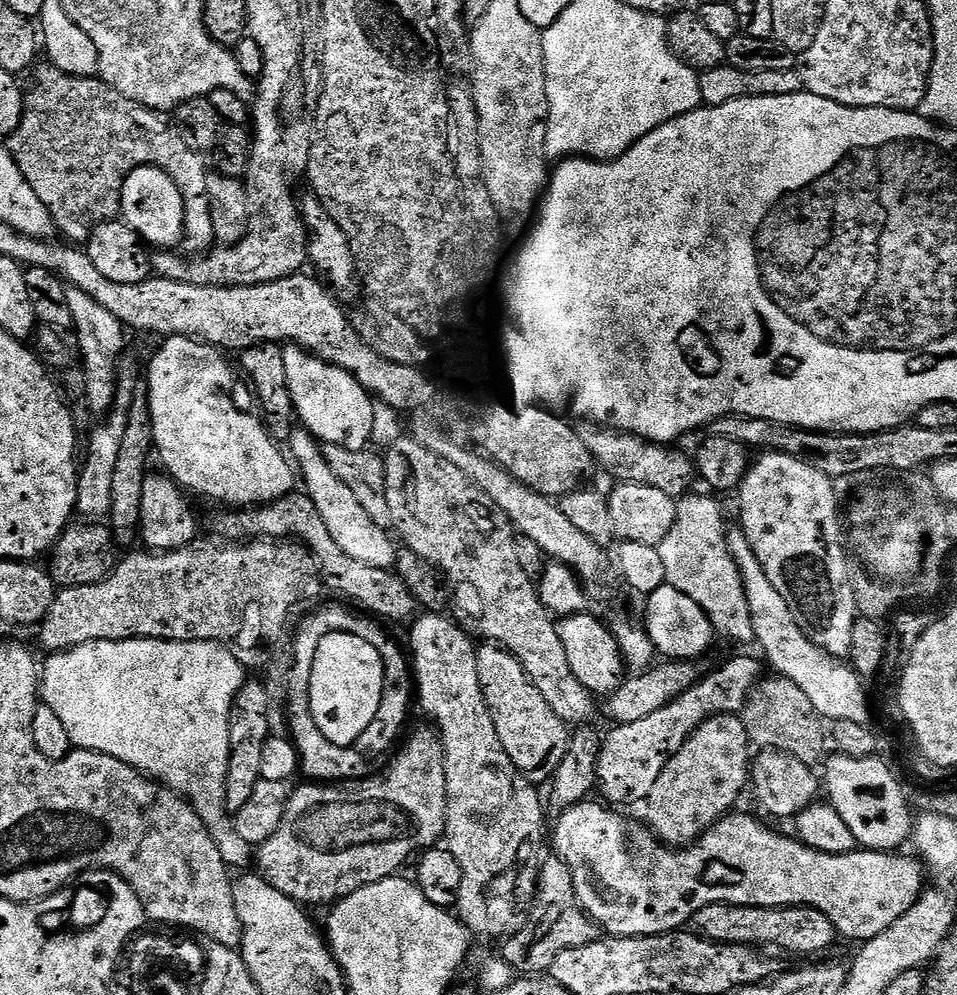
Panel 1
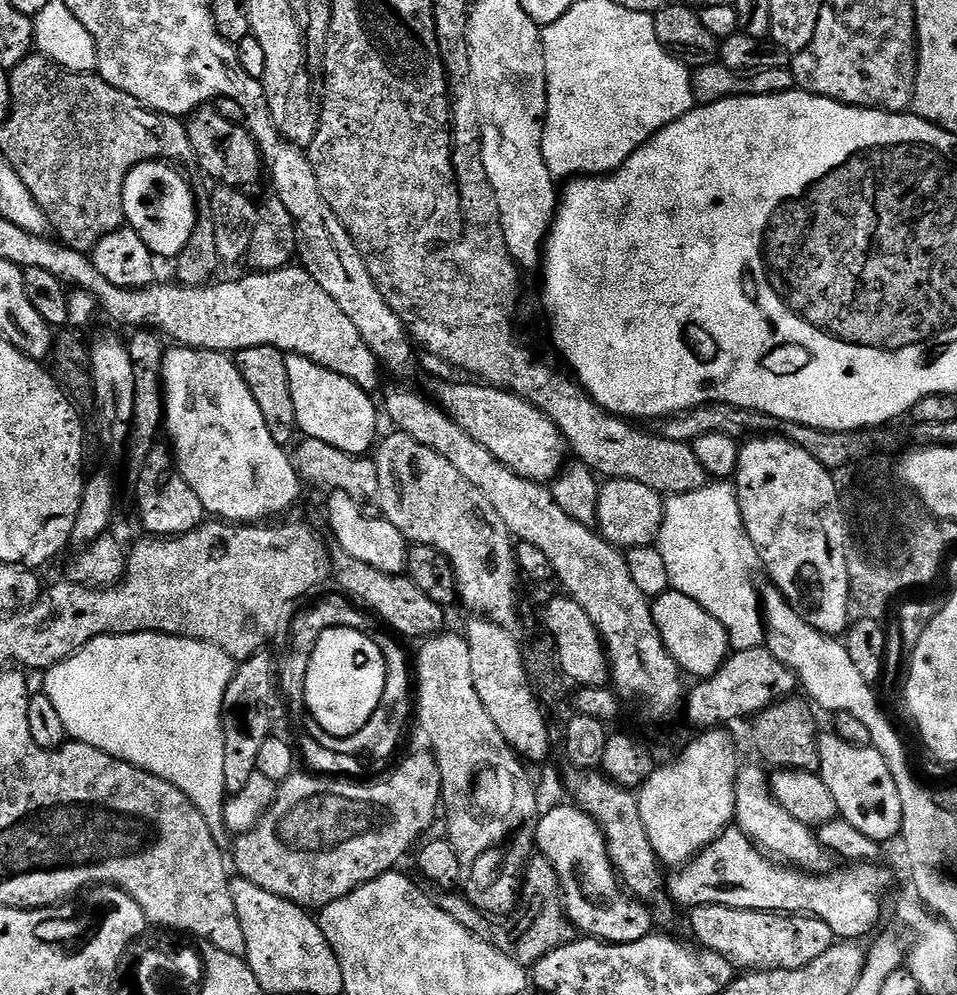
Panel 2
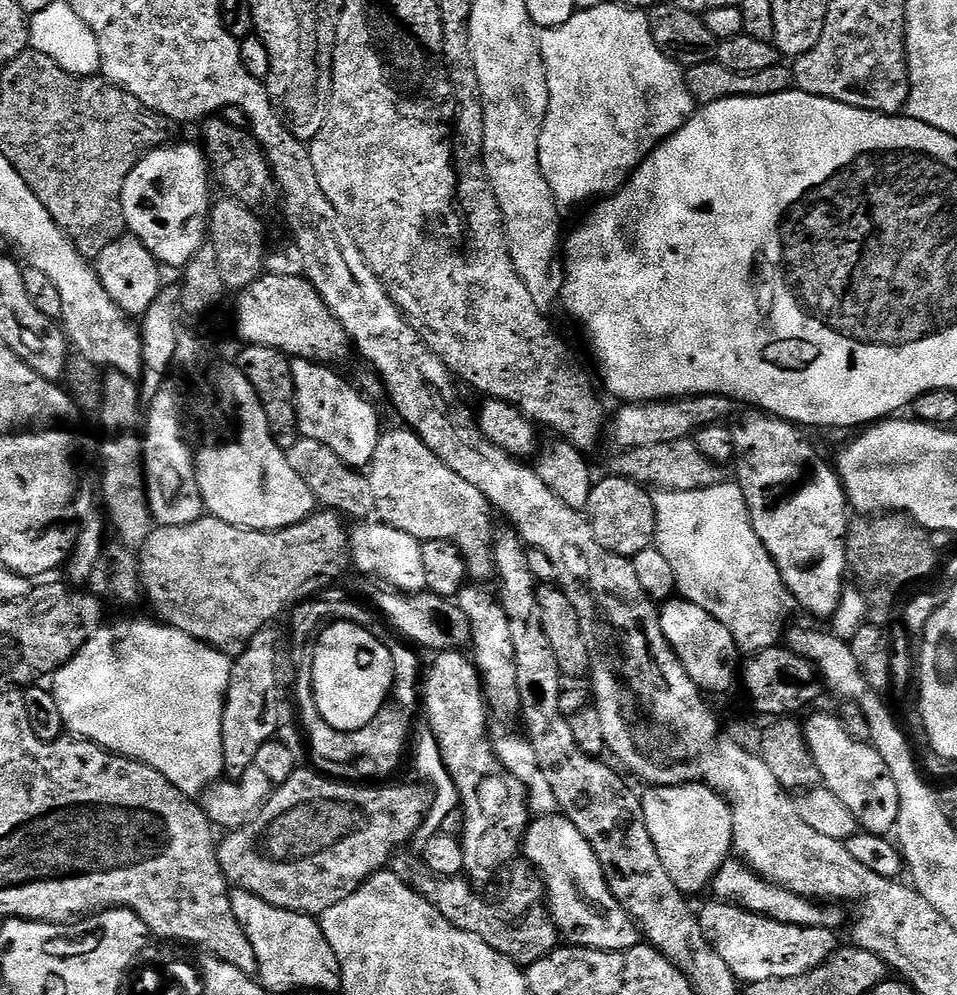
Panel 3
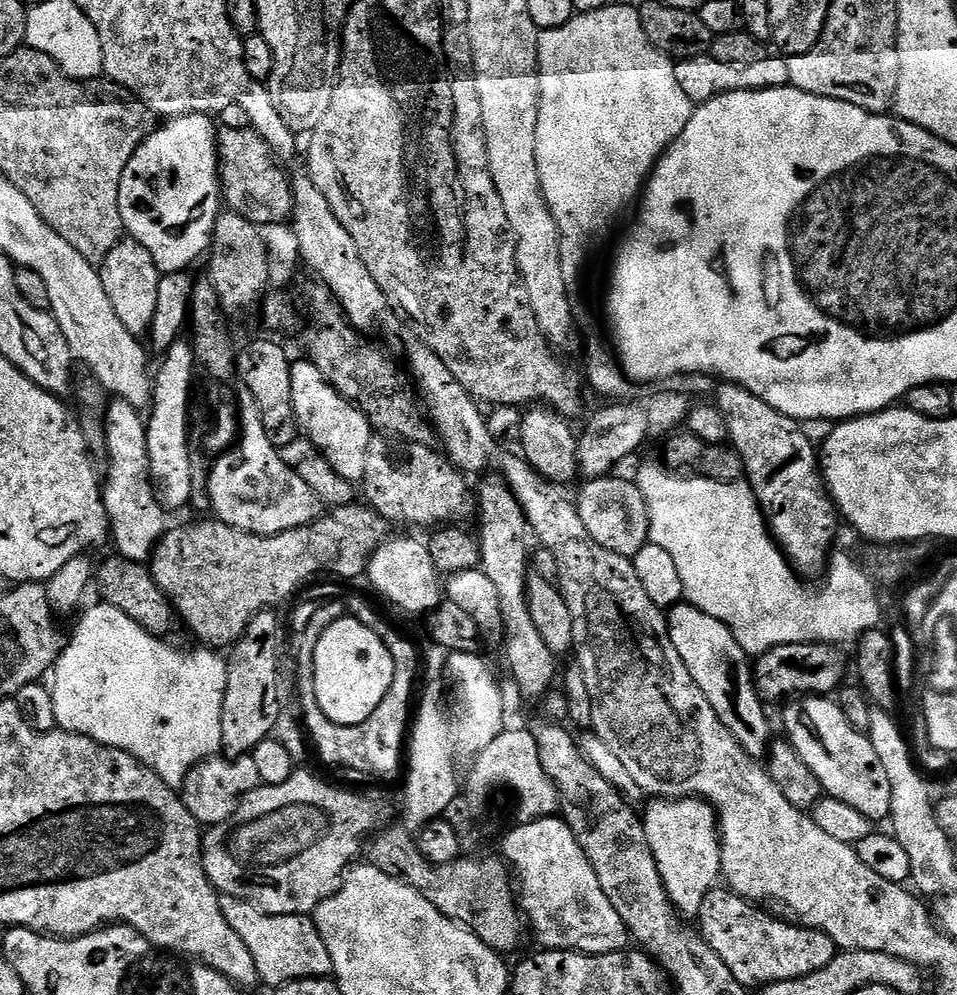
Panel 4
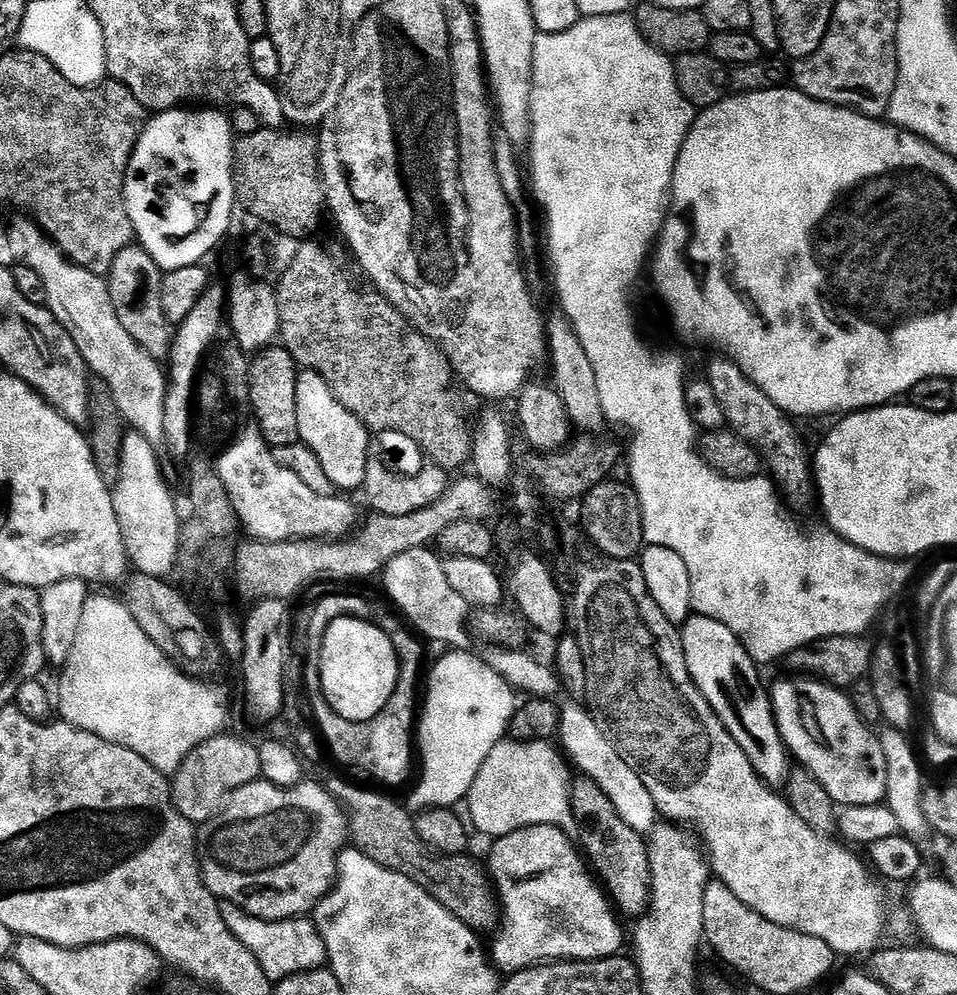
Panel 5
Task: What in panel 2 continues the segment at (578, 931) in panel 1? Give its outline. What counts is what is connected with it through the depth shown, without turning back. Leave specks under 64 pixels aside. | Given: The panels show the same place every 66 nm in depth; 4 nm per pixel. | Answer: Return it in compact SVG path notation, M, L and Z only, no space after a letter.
M539 854L533 855L532 859L528 861L528 866L524 869L522 877L523 899L526 898L532 903L536 917L529 922L528 929L516 941L508 940L508 928L504 922L492 922L488 928L489 917L483 912L479 912L468 901L467 896L459 891L444 890L439 895L435 897L436 905L446 914L450 914L450 918L454 918L454 922L458 922L458 926L462 926L475 936L486 937L489 944L502 950L502 954L514 958L514 962L518 962L526 969L531 969L532 965L537 964L542 958L546 958L546 954L550 954L558 946L570 943L574 938L572 922L569 920L567 912L564 911L558 874L552 863Z

